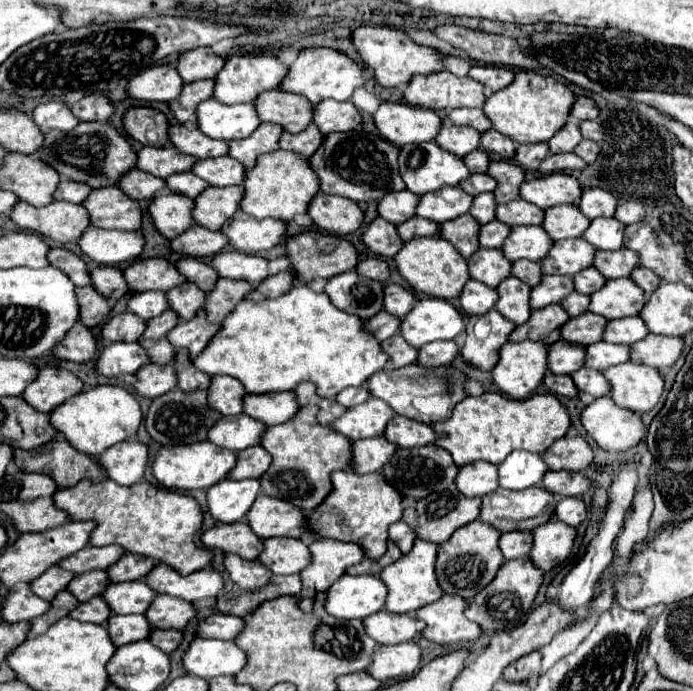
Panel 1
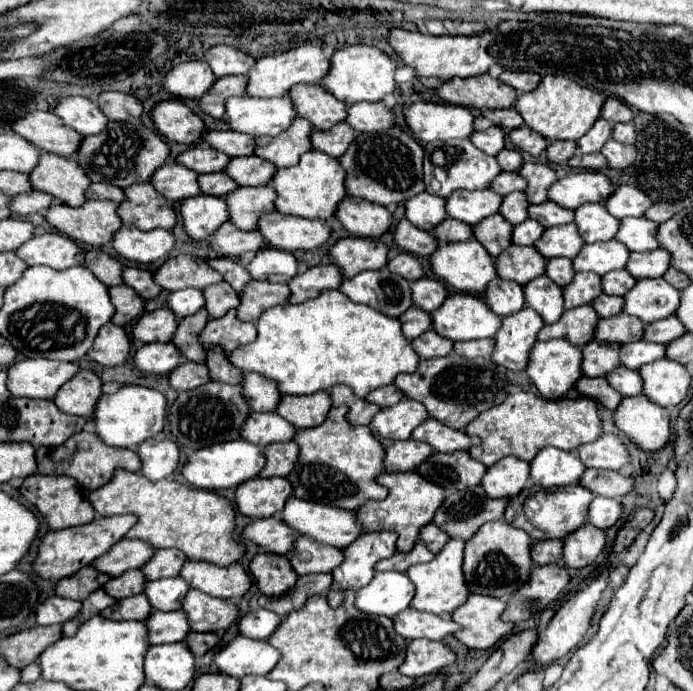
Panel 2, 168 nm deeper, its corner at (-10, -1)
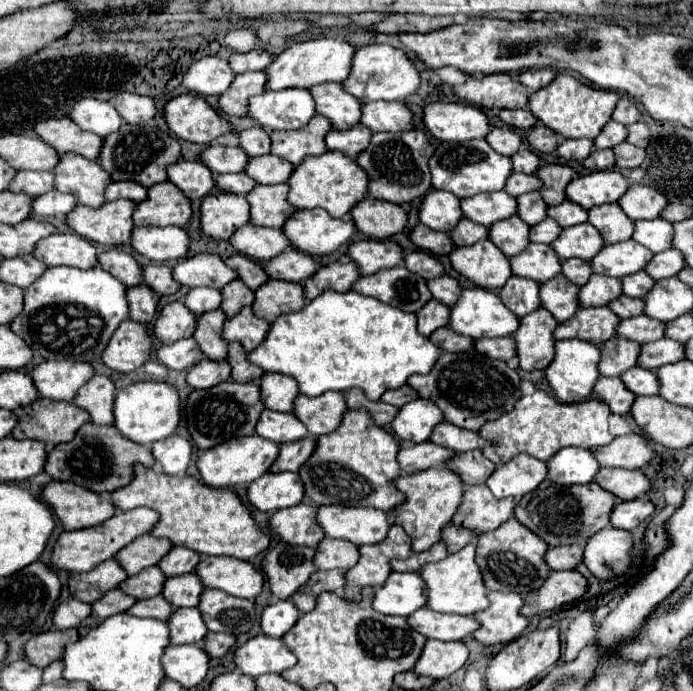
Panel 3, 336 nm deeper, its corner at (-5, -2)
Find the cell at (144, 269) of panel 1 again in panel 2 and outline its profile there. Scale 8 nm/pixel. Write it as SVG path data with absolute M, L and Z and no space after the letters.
M194 256L168 258L158 270L154 270L154 282L164 290L184 290L184 288L206 288L220 282L222 276L214 272L206 260Z

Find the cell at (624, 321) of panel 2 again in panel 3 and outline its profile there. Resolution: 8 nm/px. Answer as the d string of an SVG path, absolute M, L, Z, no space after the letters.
M639 315L639 317L623 319L617 333L619 337L625 337L637 343L651 343L651 341L659 341L665 337L665 327L667 327L665 321Z

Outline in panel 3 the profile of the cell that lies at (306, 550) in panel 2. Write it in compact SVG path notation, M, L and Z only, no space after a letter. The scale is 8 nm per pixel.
M325 537L315 555L317 569L351 569L359 561L359 547L351 541Z

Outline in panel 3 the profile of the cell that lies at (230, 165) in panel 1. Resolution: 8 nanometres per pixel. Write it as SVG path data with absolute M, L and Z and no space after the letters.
M261 155L261 157L249 159L245 173L253 177L257 183L275 185L275 183L289 181L289 173L293 173L293 165L277 155Z

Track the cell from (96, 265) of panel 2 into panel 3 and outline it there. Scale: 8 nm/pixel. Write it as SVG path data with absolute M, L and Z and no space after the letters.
M109 249L103 255L99 255L99 265L127 287L141 283L141 265L135 261L133 255L121 249Z

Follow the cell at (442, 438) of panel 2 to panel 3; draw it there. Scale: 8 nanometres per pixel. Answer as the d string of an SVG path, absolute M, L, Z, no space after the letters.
M441 423L435 427L433 435L431 435L431 441L441 445L441 447L449 447L453 449L455 453L463 453L463 451L473 451L473 449L483 449L487 445L491 445L489 441L485 441L479 433L475 431L467 431L467 429L461 429L453 423Z

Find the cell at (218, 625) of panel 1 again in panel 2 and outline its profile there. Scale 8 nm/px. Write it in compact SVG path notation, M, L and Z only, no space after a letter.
M260 608L260 610L250 612L238 620L238 634L250 636L256 640L266 640L280 622L282 622L282 618L278 614Z

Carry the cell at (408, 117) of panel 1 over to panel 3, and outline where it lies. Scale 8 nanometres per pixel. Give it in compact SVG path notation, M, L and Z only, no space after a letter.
M431 103L425 107L423 121L441 141L483 139L491 131L489 117L469 103Z

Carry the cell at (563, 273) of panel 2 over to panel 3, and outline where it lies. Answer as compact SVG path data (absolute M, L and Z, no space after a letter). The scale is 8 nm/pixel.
M567 259L563 263L563 275L577 285L585 285L585 281L589 281L589 277L593 275L591 263L585 259Z

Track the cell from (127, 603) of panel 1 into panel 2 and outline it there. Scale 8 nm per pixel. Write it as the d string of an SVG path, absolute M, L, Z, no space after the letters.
M176 576L176 578L162 578L162 580L154 580L154 582L146 582L142 594L150 600L152 610L160 610L160 612L170 612L170 610L178 610L182 596L188 592L188 584Z

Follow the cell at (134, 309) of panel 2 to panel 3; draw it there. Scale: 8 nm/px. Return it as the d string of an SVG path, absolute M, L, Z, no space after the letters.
M145 283L135 285L127 289L127 299L129 299L129 309L131 309L131 319L139 323L151 323L157 315L159 307L159 295L153 293Z

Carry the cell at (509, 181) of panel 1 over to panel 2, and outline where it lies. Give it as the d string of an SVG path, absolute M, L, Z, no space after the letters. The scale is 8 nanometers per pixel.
M526 162L518 174L528 182L526 186L526 200L530 200L530 204L540 204L544 200L548 200L546 196L546 190L550 184L554 184L558 178L554 174L554 170L546 164L532 164L532 162Z

